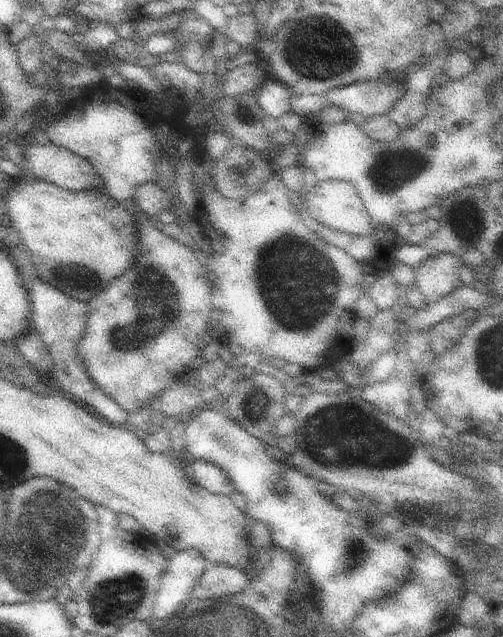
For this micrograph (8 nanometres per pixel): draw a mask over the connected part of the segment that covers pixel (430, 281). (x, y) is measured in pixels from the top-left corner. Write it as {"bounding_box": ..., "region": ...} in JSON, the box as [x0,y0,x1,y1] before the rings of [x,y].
{"bounding_box":[415,253,463,305],"region":[[[449,253],[429,257],[417,271],[415,271],[415,287],[423,295],[427,305],[437,303],[439,299],[451,295],[463,283],[459,281],[459,265],[461,259]]]}

